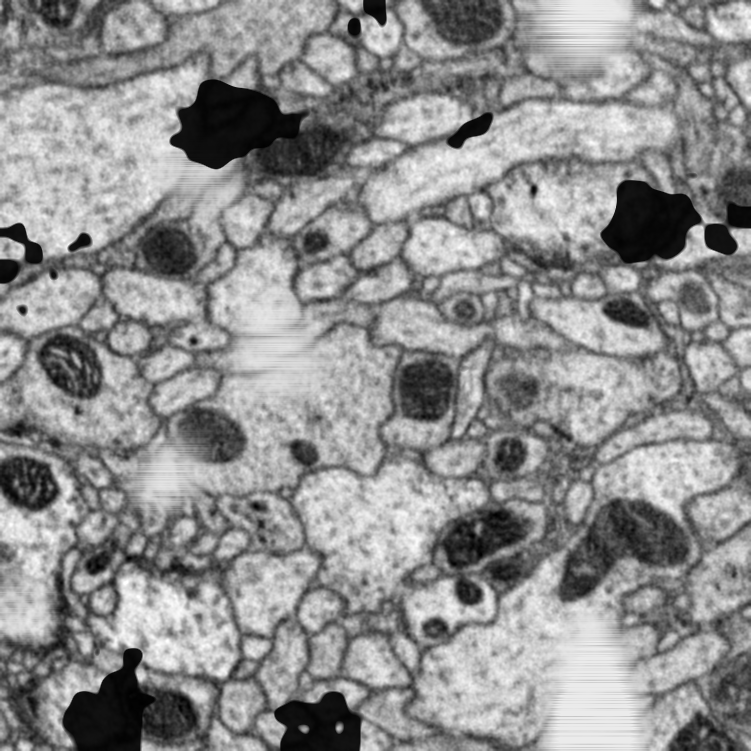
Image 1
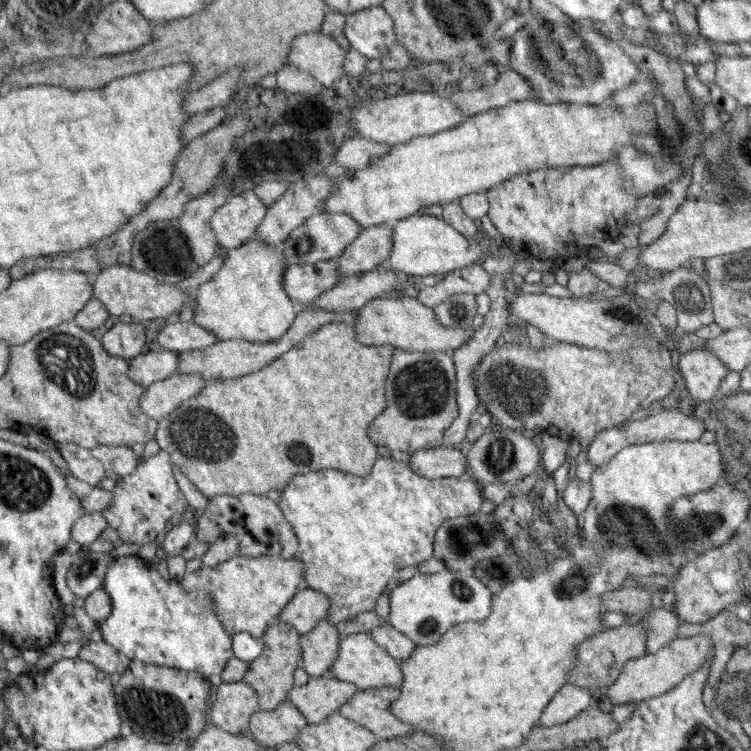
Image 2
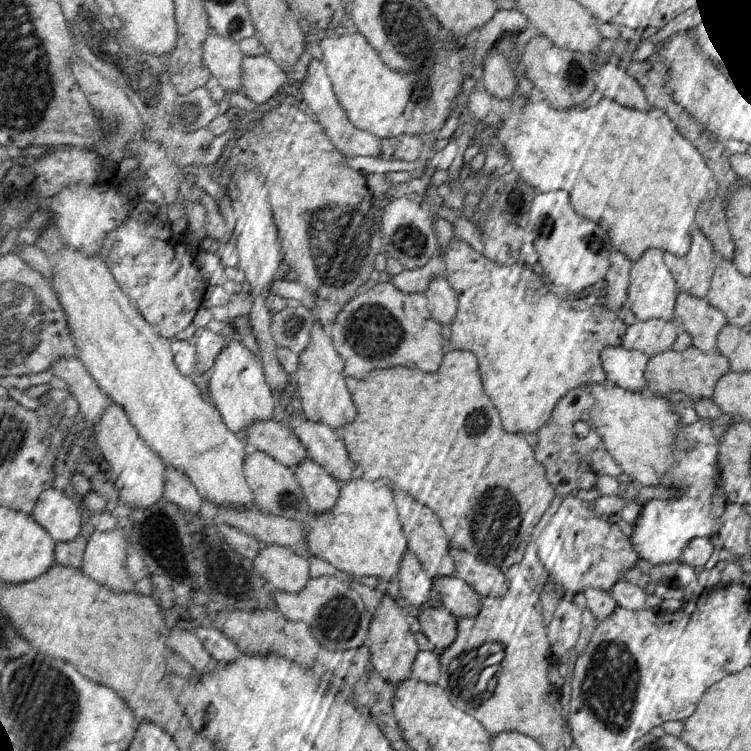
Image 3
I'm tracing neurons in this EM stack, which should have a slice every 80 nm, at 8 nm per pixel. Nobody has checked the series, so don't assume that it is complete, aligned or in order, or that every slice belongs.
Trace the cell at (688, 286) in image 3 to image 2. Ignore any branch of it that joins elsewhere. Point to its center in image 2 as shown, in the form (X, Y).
(371, 708)

